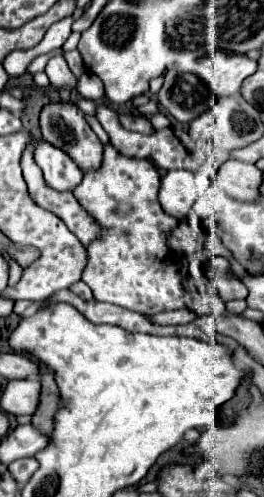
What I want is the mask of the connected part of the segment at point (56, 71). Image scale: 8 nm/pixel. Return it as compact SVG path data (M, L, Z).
M54 55L50 57L48 65L46 65L46 75L50 77L52 87L60 89L60 87L70 87L76 89L76 77L72 75L72 71L68 69L68 63L64 59L64 55Z

